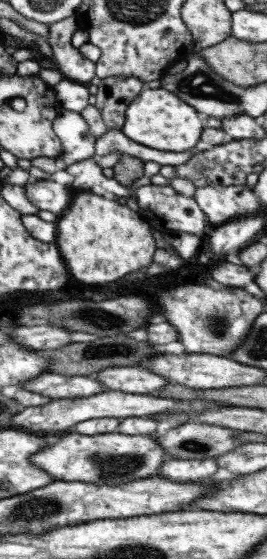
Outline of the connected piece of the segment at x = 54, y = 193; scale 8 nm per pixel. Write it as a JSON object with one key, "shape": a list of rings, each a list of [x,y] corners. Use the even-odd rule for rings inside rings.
{"shape":[[[52,179],[32,180],[25,188],[27,199],[39,210],[51,211],[59,216],[72,202],[72,191]]]}

